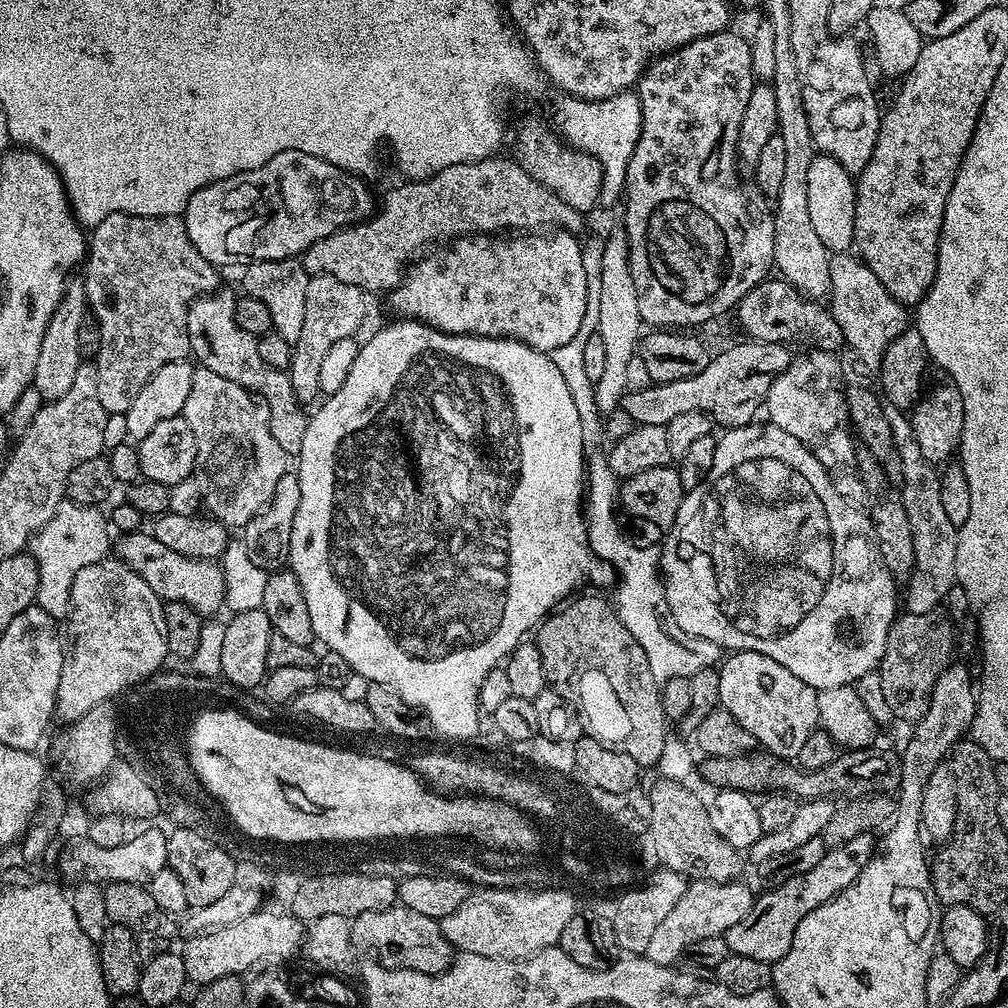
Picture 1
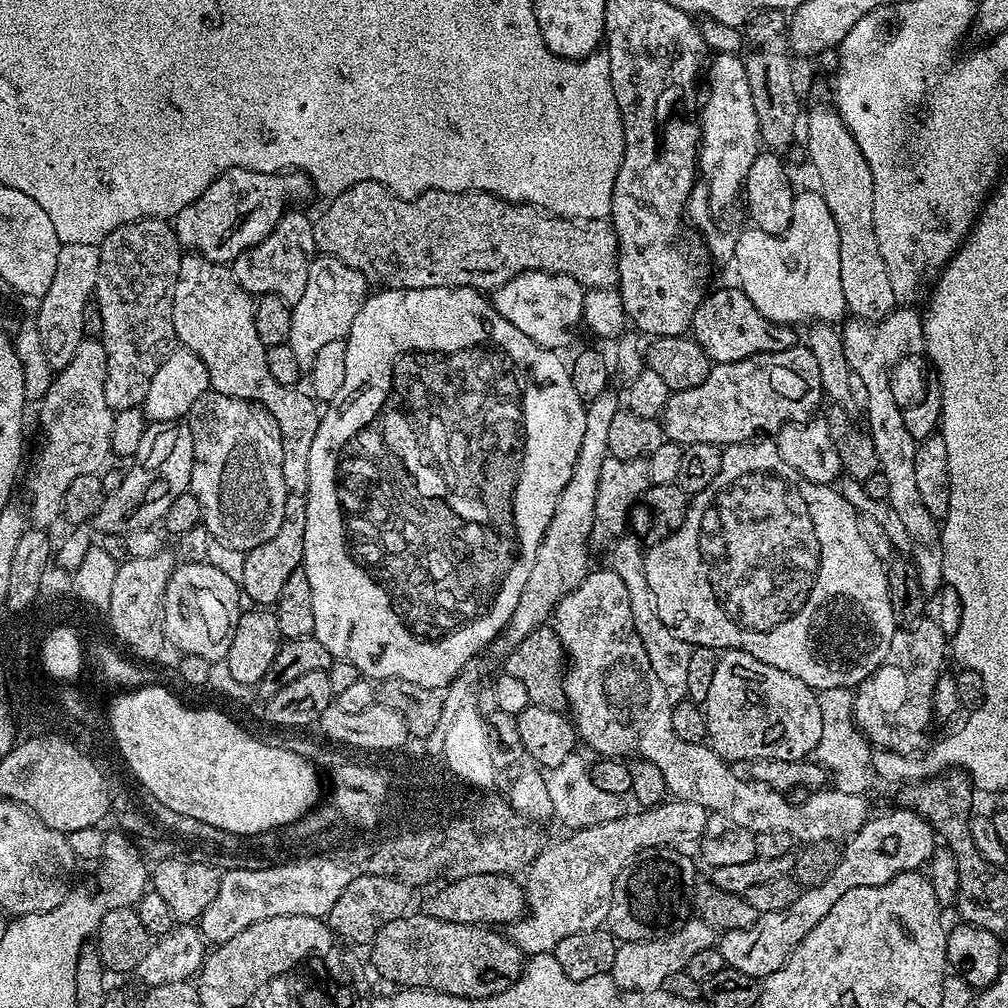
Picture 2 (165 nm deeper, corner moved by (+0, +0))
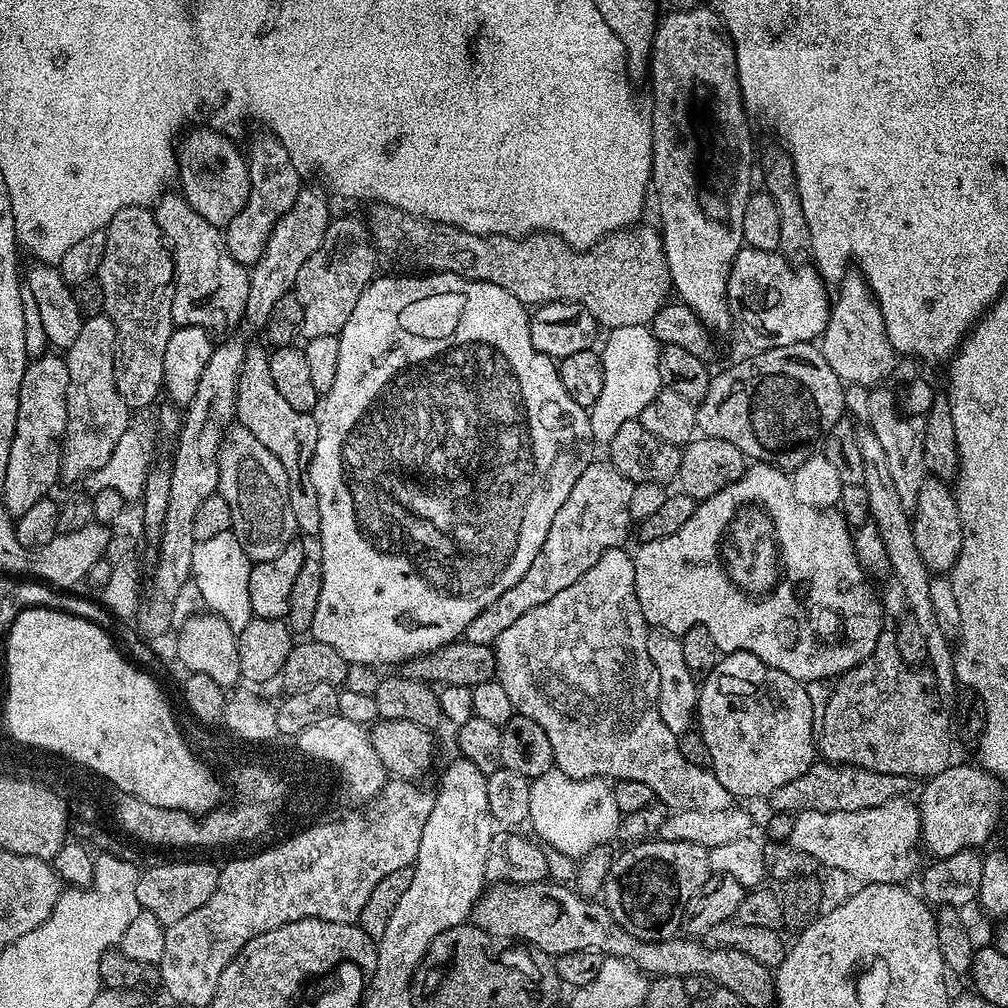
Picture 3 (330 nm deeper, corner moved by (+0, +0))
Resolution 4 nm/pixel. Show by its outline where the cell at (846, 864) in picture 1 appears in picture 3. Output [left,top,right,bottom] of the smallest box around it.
[918,762,1006,858]

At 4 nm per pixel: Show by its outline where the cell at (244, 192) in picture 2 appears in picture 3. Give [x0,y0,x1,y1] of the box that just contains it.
[176,126,250,226]

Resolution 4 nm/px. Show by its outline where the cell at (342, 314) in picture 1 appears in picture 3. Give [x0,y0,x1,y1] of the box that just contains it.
[294,216,378,341]

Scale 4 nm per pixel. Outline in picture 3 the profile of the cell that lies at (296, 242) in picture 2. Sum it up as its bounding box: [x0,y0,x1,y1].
[223,134,302,266]

